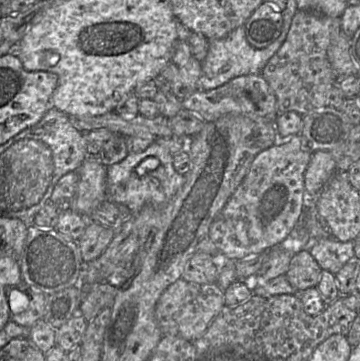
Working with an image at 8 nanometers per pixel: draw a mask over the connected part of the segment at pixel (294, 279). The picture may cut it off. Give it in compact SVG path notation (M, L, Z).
M303 249L292 256L285 276L288 282L301 292L317 286L321 271L310 252Z

